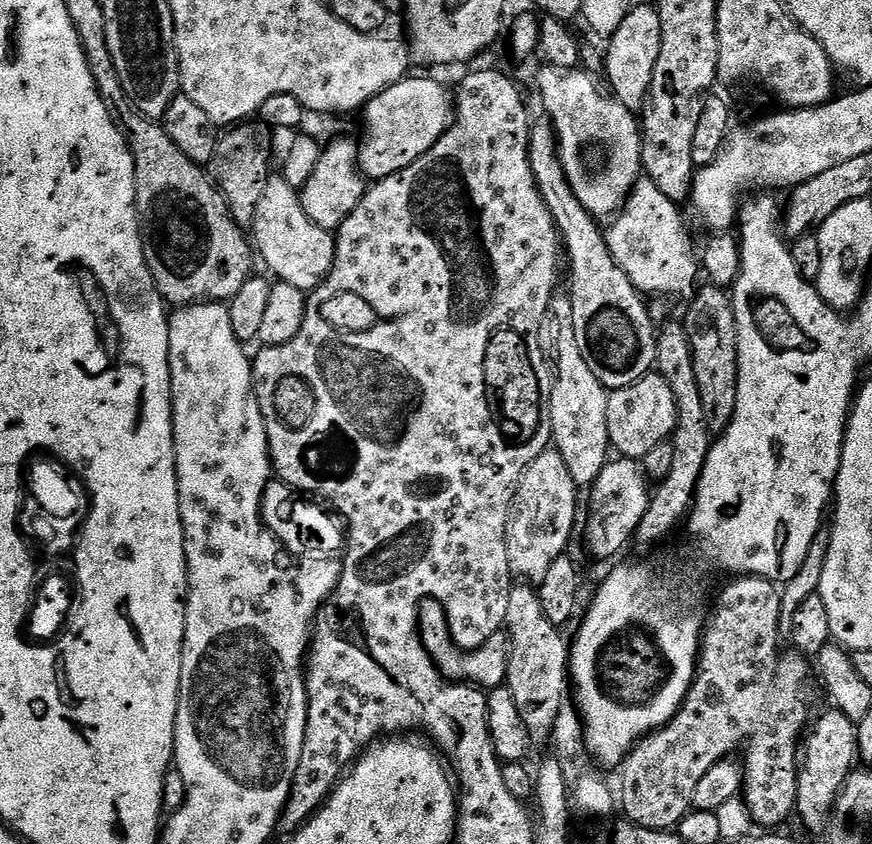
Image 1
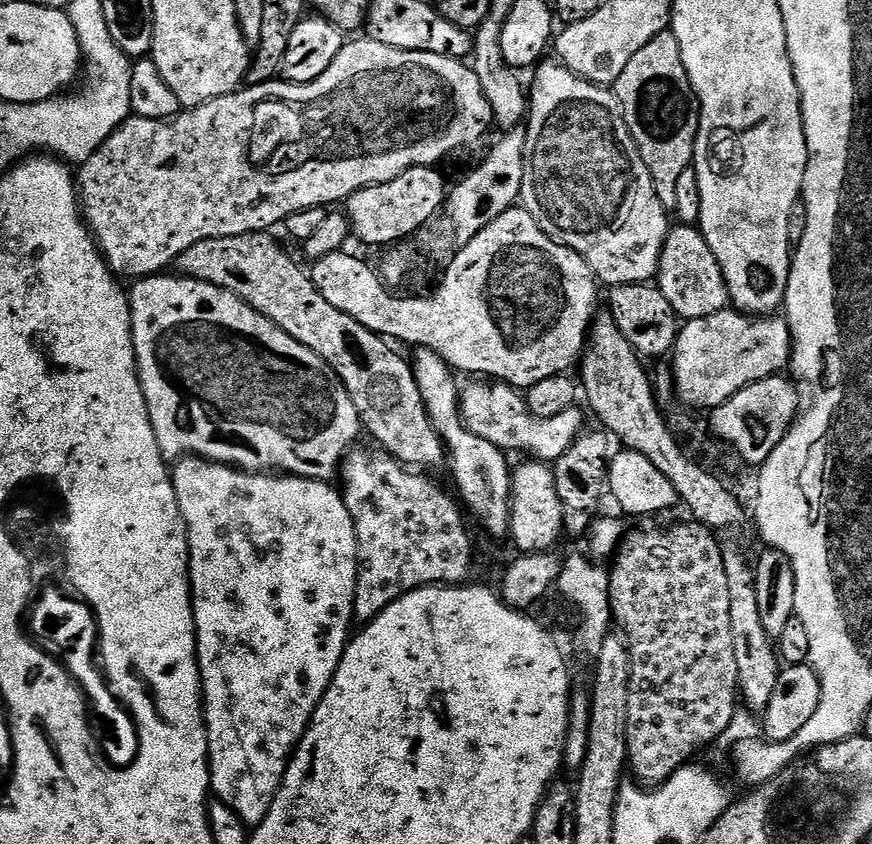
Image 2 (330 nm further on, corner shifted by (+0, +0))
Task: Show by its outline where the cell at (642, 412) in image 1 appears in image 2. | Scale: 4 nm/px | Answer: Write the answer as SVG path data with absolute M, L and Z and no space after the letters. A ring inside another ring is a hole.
M499 382L480 383L484 384L472 384L461 391L460 417L464 419L465 428L478 438L498 446L505 454L529 452L532 455L529 457L537 461L555 462L570 450L571 444L585 431L584 416L579 412L579 407L567 408L562 414L554 414L554 418L538 420L529 410L527 399L517 389Z

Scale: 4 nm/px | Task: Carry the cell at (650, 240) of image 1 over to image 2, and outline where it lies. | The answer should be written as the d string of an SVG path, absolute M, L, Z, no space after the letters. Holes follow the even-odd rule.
M676 226L669 231L660 255L658 287L666 302L674 306L677 317L684 322L718 314L730 304L718 258L714 258L714 250L710 250L706 238L696 226Z

